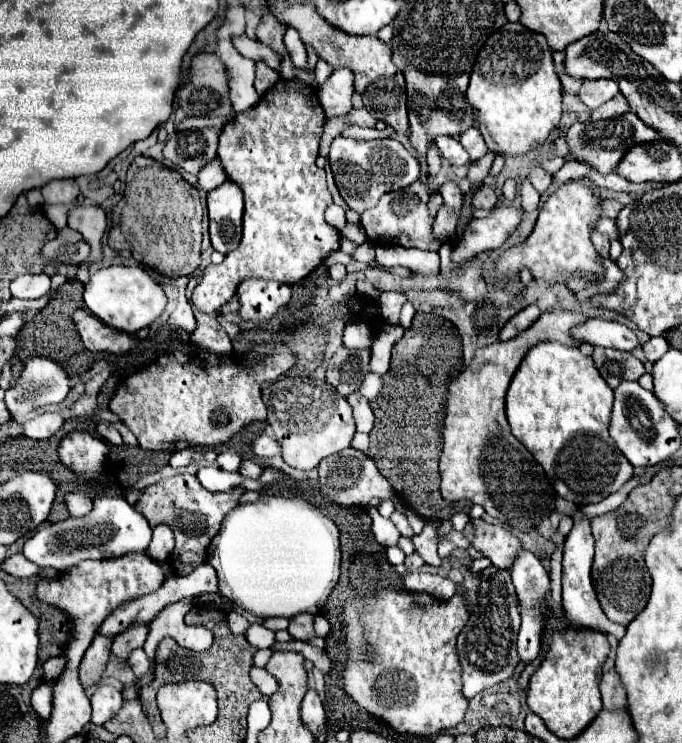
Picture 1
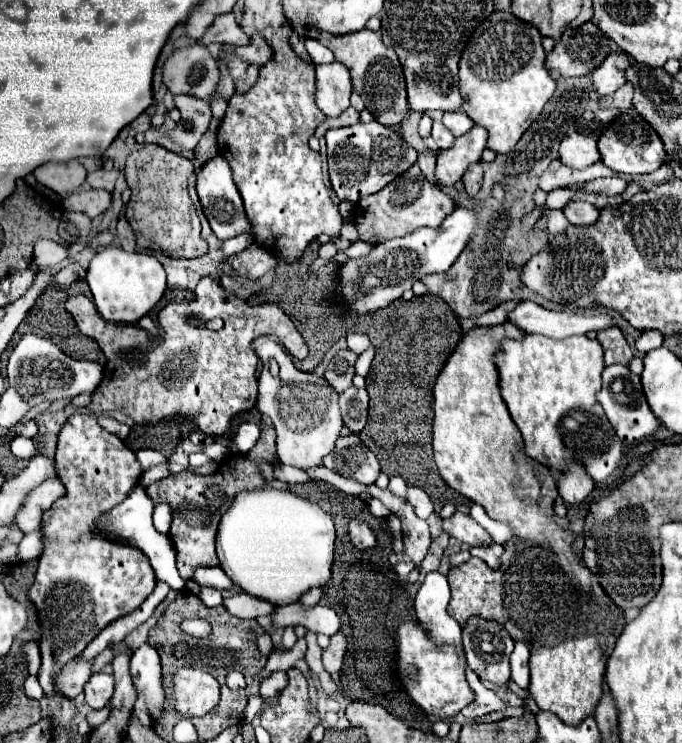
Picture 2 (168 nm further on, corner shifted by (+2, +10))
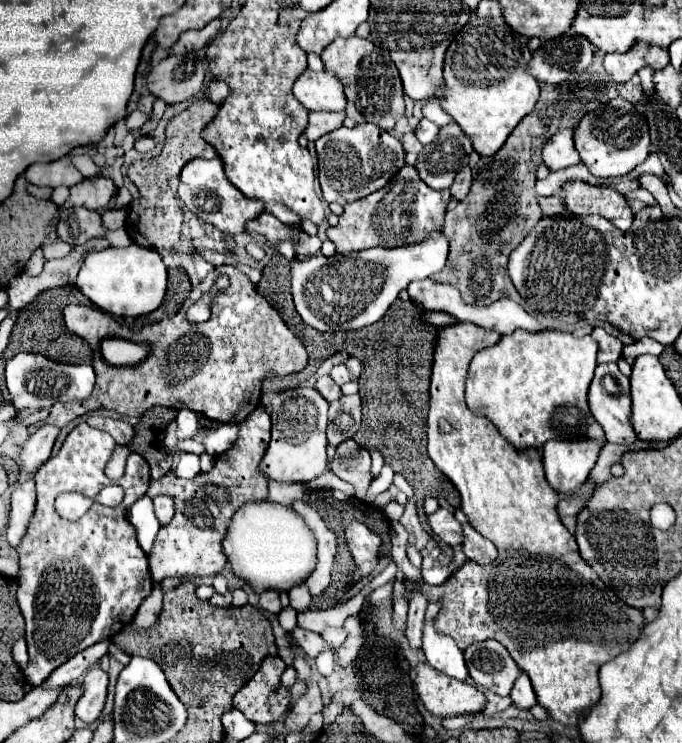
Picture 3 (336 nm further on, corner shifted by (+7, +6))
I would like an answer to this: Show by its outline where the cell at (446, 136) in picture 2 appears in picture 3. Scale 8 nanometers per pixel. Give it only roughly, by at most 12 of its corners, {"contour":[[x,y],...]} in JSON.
{"contour":[[421,119],[415,135],[423,145],[435,141],[437,127],[429,119]]}

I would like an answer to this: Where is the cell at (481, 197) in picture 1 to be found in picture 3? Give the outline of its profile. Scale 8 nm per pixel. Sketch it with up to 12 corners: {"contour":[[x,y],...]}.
{"contour":[[463,169],[455,175],[451,195],[461,199],[469,193],[473,181],[471,169]]}

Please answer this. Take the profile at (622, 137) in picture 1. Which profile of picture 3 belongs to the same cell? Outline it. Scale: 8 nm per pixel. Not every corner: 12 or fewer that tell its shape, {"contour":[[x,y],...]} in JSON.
{"contour":[[573,129],[555,133],[543,145],[543,163],[551,171],[581,163]]}

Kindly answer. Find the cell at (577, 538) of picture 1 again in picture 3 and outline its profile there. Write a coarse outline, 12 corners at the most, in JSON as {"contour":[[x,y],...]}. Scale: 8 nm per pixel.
{"contour":[[547,441],[551,487],[575,493],[587,481],[599,441]]}

